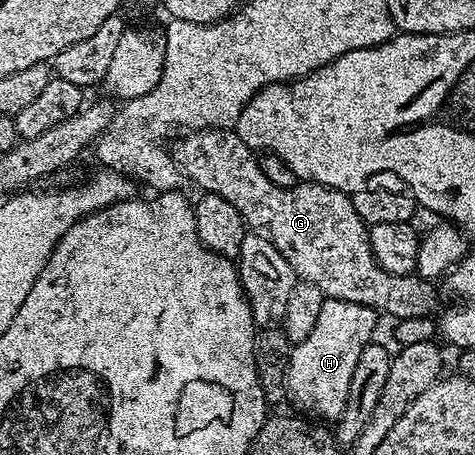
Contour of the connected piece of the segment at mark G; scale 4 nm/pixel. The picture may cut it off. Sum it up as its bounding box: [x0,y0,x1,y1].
[171,129,437,320]

